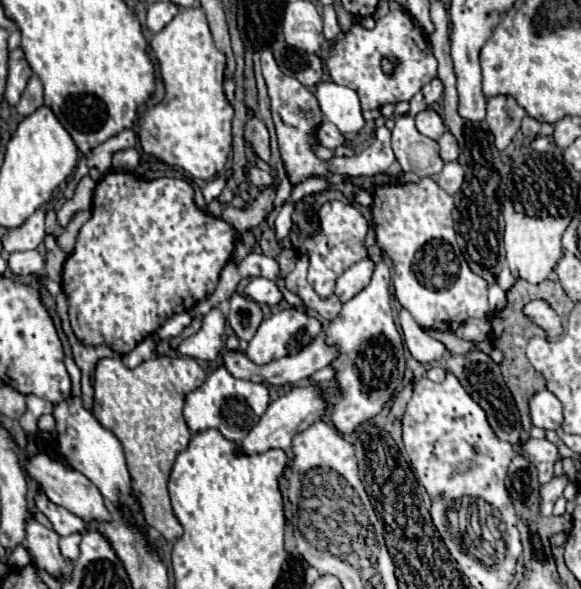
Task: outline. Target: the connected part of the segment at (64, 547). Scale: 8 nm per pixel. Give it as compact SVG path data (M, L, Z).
M74 533L74 535L68 535L68 537L62 537L62 539L60 539L60 551L62 551L62 555L64 555L66 559L72 559L72 561L78 559L80 539L82 539L80 533Z

